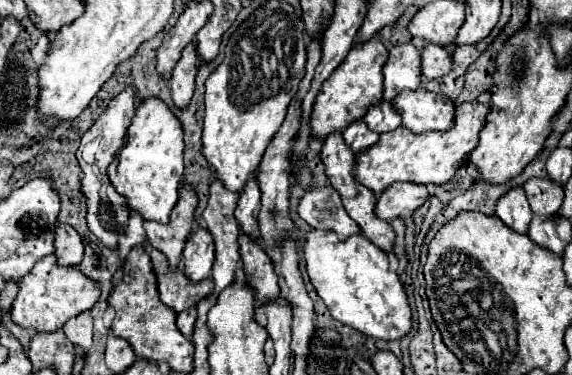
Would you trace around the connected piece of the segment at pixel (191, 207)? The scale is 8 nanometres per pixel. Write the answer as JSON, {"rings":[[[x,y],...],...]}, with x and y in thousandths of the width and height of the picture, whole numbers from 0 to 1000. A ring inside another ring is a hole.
{"rings":[[[320,491],[313,507],[313,539],[306,544],[306,560],[299,565],[295,592],[281,597],[281,592],[253,587],[250,597],[260,651],[292,683],[299,715],[306,715],[316,693],[323,640],[334,624],[334,608],[341,592],[344,544],[348,544],[348,528],[341,507]]]}

